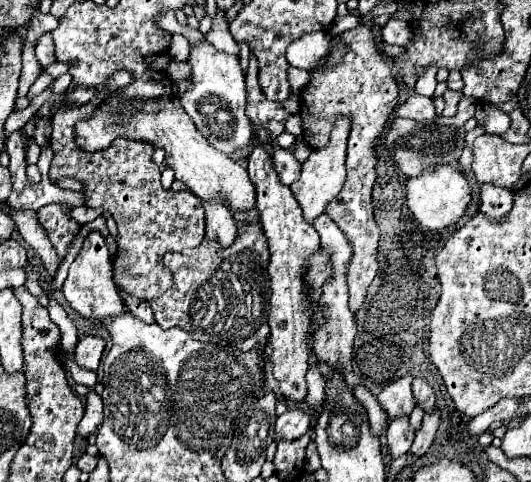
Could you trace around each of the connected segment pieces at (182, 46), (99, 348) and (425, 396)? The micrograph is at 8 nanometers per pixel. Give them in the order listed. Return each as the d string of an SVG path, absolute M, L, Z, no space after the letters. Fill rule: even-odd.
M176 34L176 36L172 38L172 44L170 44L170 48L168 48L168 54L170 54L172 60L184 62L184 60L188 58L188 54L190 54L190 42L188 42L184 36Z
M86 336L78 342L76 346L76 364L86 368L86 370L92 370L96 372L98 370L98 364L100 364L100 358L102 358L102 352L104 352L104 340L100 336Z
M414 378L412 392L414 392L416 402L418 402L426 412L430 412L430 410L434 408L436 394L434 394L434 388L428 384L428 380L424 380L424 378Z

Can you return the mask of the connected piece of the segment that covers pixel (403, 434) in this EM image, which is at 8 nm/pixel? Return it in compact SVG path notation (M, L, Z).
M402 414L402 416L392 418L392 422L386 430L386 438L388 438L388 448L390 448L392 458L406 454L414 440L414 428L410 424L410 416Z

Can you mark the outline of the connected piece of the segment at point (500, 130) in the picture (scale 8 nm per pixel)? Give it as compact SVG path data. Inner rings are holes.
M478 104L476 120L486 132L492 132L492 134L504 134L508 132L508 126L510 126L510 116L492 104Z

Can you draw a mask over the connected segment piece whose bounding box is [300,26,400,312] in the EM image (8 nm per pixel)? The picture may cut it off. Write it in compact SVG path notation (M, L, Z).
M368 26L352 28L338 36L346 42L348 54L344 60L328 74L316 76L308 82L306 90L302 92L302 126L304 126L304 142L318 150L326 148L330 142L330 132L338 116L350 120L350 136L348 136L348 158L346 158L346 182L338 198L328 204L328 214L336 218L336 224L348 238L354 248L350 266L348 266L348 288L350 288L350 308L356 312L366 296L370 282L378 272L376 260L376 246L378 246L378 226L372 214L372 186L376 182L376 142L382 138L386 122L390 120L392 112L398 104L398 90L400 84L392 74L392 66L388 56L376 46L374 34Z

